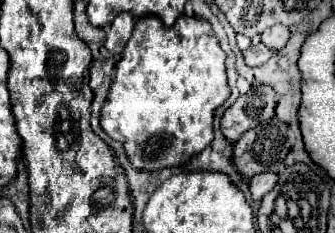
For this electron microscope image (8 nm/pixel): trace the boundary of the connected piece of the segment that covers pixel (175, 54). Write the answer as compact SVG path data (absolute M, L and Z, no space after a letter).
M143 16L135 22L133 36L129 38L121 60L115 66L111 90L101 108L101 128L117 142L123 144L125 154L135 170L163 170L189 162L195 154L207 148L213 140L213 112L219 108L231 90L225 74L225 52L213 34L207 20L181 16L175 26L165 28L155 16Z

